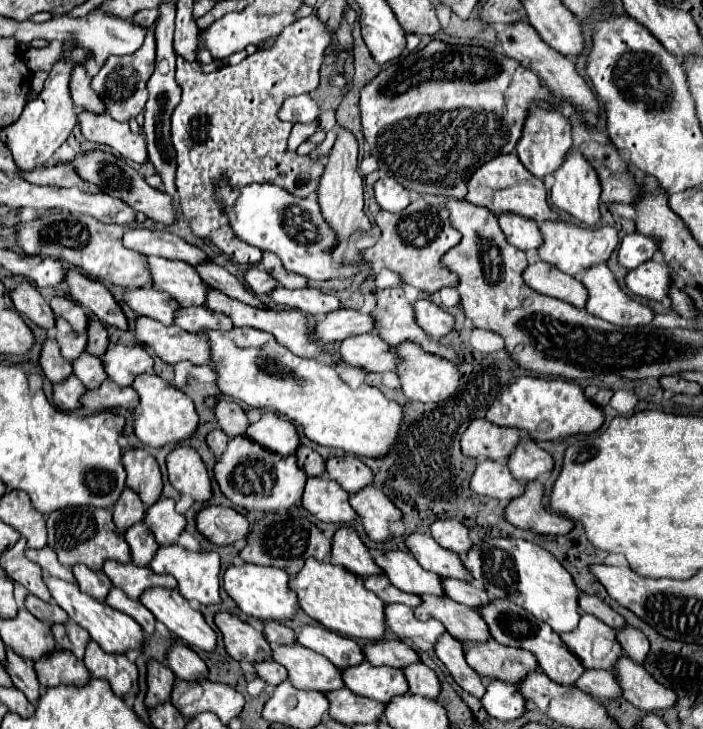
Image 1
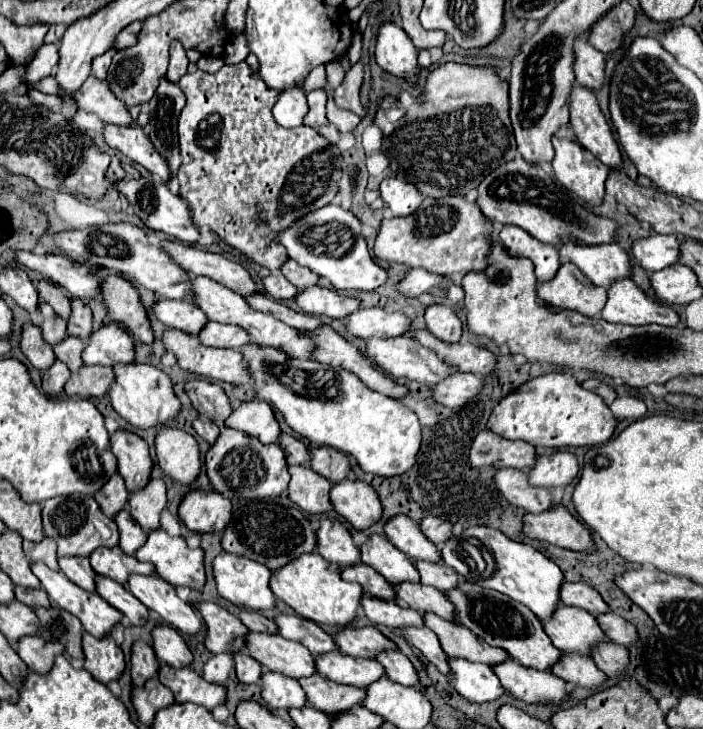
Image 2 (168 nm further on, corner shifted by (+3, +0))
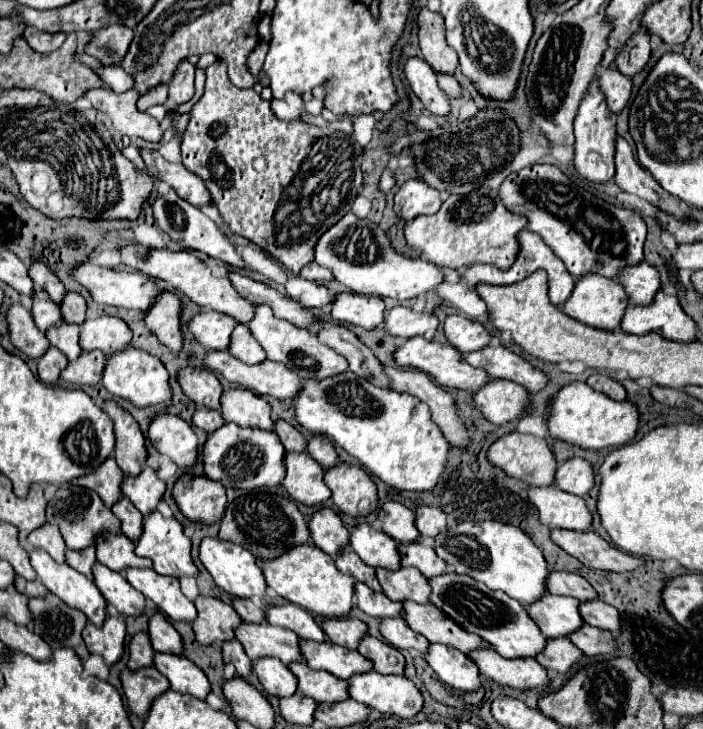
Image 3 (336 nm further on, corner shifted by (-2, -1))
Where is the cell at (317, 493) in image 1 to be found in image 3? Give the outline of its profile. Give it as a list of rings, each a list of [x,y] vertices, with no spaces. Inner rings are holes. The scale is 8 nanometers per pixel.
[[[286,453],[284,465],[286,477],[282,485],[294,501],[318,505],[330,499],[330,489],[324,483],[324,469],[308,453]]]

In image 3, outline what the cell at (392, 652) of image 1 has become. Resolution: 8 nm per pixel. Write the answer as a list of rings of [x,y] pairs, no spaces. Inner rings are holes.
[[[340,617],[340,619],[324,619],[320,625],[328,637],[328,641],[342,645],[346,649],[356,649],[360,639],[366,635],[366,623],[352,617]]]

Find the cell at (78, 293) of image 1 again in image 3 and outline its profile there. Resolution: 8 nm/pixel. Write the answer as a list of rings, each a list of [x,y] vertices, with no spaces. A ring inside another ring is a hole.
[[[162,293],[158,301],[146,311],[146,325],[148,329],[172,351],[180,351],[184,345],[182,329],[180,329],[180,313],[182,313],[182,299],[176,293]]]

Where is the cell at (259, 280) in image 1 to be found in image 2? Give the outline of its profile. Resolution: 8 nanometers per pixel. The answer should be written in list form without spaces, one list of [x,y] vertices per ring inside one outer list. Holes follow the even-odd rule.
[[[271,274],[267,278],[261,278],[261,284],[265,294],[275,300],[291,300],[299,294],[299,290],[291,282],[287,282],[283,274]]]

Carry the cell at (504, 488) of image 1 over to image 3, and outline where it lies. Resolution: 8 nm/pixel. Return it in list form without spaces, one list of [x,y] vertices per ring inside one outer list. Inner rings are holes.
[[[530,487],[528,495],[540,511],[540,521],[550,529],[590,531],[592,513],[582,497],[570,495],[556,487]]]

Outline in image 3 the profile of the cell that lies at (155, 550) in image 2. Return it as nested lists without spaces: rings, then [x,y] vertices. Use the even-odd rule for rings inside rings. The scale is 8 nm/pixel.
[[[160,511],[150,513],[148,517],[144,517],[144,527],[142,527],[142,537],[136,543],[136,553],[140,557],[148,557],[154,561],[154,571],[160,575],[172,575],[172,577],[196,577],[198,569],[192,563],[190,557],[190,539],[182,533],[182,525],[174,519],[174,517],[162,517]]]

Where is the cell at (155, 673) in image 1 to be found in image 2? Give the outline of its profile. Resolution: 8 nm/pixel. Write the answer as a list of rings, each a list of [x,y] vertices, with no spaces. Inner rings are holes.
[[[145,642],[133,644],[133,656],[131,656],[131,676],[133,684],[143,688],[147,680],[155,678],[159,672],[159,660],[153,652],[153,648]]]

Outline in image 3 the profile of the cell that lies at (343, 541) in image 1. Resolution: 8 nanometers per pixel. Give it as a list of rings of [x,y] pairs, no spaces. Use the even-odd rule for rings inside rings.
[[[328,507],[318,509],[310,523],[308,523],[310,537],[318,549],[328,553],[330,557],[336,557],[340,549],[348,545],[348,529],[344,527],[342,519]]]

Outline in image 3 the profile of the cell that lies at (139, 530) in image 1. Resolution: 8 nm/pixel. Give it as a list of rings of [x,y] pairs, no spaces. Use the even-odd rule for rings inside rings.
[[[120,497],[114,505],[112,505],[112,513],[120,519],[122,523],[122,533],[132,539],[132,541],[138,541],[140,539],[140,533],[142,533],[142,513],[126,499],[126,497]]]

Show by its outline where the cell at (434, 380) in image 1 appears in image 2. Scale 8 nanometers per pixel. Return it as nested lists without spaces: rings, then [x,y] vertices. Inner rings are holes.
[[[455,372],[451,378],[445,378],[439,384],[431,386],[431,392],[433,392],[433,400],[439,402],[441,406],[461,408],[479,394],[481,386],[483,386],[481,376]]]

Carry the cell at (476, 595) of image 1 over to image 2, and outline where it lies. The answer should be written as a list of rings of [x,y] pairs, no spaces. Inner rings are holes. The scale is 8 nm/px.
[[[419,560],[417,562],[417,570],[421,574],[421,582],[427,584],[427,586],[433,586],[433,588],[439,588],[441,592],[449,592],[451,588],[457,588],[457,572],[451,570],[449,566],[445,564],[431,564],[431,562],[423,562]]]

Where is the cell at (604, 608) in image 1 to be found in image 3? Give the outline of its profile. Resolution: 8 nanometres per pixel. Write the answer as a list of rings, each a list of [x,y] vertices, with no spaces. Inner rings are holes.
[[[550,571],[546,579],[546,589],[552,595],[568,595],[578,601],[596,599],[596,591],[590,587],[590,583],[584,577],[568,571]]]

